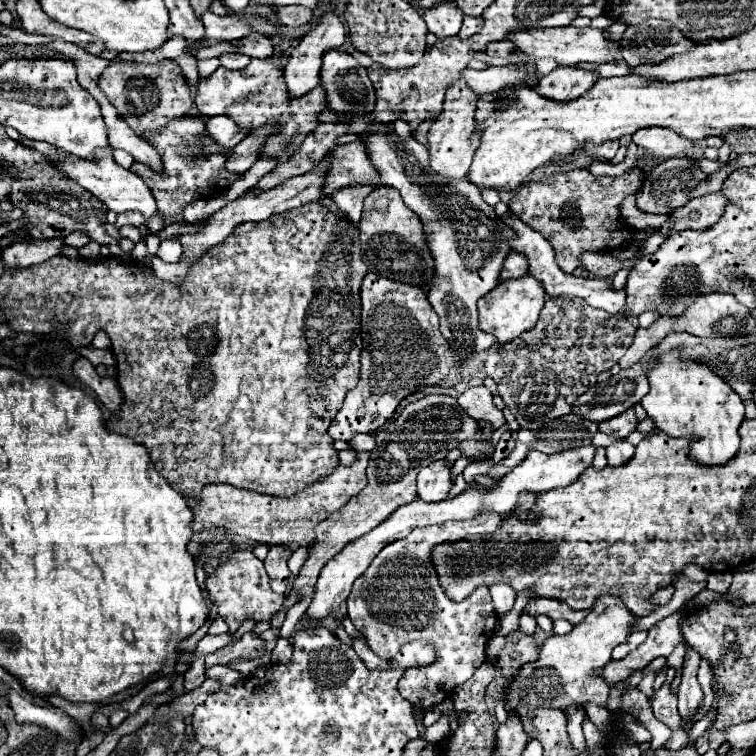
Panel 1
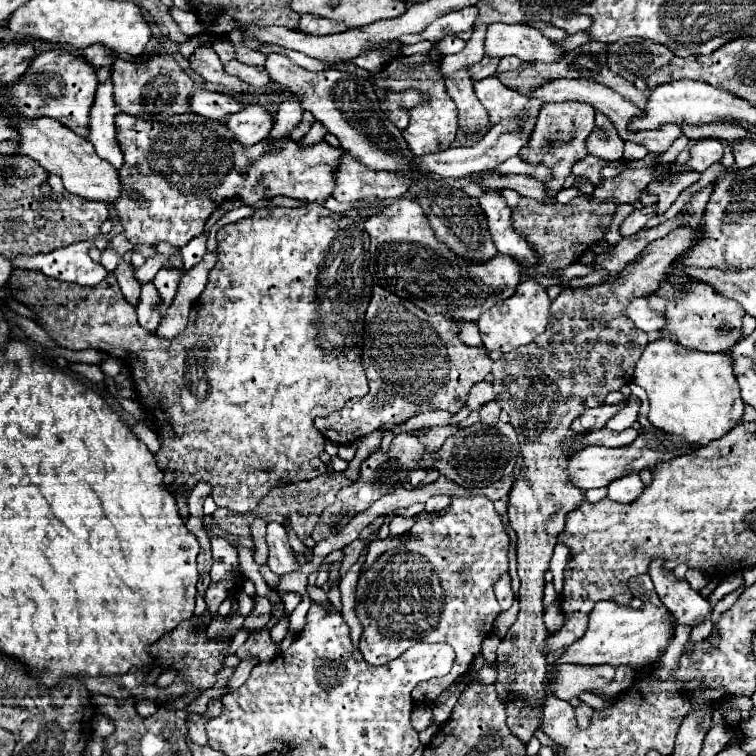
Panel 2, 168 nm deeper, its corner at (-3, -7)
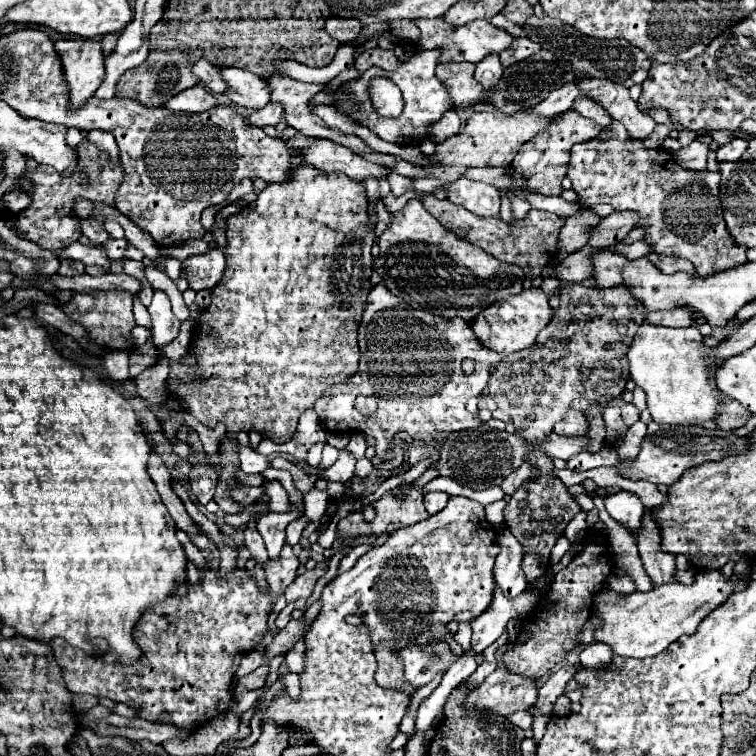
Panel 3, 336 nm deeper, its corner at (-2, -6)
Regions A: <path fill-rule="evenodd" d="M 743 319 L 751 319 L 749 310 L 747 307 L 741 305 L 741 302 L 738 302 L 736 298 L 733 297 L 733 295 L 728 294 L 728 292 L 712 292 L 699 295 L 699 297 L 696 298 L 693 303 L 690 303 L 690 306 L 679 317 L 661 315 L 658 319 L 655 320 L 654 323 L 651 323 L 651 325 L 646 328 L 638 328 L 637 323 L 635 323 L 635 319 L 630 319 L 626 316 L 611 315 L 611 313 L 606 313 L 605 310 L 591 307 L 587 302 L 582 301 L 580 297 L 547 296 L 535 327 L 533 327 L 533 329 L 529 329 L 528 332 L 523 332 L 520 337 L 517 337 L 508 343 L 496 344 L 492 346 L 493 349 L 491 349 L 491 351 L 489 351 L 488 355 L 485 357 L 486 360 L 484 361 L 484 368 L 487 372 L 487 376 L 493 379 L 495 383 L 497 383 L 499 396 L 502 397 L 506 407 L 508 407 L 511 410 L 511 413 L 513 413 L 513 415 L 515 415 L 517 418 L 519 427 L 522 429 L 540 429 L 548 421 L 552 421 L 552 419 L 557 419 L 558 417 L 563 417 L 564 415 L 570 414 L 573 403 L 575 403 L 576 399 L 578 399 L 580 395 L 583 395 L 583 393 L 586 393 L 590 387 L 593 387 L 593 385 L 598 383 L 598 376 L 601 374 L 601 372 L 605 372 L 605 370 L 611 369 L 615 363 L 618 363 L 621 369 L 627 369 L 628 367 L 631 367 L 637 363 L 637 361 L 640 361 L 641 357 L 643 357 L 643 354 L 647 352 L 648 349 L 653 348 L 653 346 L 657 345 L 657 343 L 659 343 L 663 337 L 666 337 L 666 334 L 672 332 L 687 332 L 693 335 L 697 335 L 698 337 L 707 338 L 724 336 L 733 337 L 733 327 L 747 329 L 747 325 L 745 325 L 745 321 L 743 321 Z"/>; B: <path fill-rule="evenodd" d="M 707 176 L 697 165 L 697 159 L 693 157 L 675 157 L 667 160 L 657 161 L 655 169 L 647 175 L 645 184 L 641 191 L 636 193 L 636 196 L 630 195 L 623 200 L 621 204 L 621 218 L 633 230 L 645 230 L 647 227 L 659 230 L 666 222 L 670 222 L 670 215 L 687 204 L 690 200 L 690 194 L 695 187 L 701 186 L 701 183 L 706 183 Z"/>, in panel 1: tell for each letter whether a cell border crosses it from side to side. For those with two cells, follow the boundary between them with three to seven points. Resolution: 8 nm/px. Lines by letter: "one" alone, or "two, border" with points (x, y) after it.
A: two, border (637, 327), (631, 342), (618, 362)
B: two, border (636, 196), (636, 206), (641, 211), (665, 213), (669, 216)

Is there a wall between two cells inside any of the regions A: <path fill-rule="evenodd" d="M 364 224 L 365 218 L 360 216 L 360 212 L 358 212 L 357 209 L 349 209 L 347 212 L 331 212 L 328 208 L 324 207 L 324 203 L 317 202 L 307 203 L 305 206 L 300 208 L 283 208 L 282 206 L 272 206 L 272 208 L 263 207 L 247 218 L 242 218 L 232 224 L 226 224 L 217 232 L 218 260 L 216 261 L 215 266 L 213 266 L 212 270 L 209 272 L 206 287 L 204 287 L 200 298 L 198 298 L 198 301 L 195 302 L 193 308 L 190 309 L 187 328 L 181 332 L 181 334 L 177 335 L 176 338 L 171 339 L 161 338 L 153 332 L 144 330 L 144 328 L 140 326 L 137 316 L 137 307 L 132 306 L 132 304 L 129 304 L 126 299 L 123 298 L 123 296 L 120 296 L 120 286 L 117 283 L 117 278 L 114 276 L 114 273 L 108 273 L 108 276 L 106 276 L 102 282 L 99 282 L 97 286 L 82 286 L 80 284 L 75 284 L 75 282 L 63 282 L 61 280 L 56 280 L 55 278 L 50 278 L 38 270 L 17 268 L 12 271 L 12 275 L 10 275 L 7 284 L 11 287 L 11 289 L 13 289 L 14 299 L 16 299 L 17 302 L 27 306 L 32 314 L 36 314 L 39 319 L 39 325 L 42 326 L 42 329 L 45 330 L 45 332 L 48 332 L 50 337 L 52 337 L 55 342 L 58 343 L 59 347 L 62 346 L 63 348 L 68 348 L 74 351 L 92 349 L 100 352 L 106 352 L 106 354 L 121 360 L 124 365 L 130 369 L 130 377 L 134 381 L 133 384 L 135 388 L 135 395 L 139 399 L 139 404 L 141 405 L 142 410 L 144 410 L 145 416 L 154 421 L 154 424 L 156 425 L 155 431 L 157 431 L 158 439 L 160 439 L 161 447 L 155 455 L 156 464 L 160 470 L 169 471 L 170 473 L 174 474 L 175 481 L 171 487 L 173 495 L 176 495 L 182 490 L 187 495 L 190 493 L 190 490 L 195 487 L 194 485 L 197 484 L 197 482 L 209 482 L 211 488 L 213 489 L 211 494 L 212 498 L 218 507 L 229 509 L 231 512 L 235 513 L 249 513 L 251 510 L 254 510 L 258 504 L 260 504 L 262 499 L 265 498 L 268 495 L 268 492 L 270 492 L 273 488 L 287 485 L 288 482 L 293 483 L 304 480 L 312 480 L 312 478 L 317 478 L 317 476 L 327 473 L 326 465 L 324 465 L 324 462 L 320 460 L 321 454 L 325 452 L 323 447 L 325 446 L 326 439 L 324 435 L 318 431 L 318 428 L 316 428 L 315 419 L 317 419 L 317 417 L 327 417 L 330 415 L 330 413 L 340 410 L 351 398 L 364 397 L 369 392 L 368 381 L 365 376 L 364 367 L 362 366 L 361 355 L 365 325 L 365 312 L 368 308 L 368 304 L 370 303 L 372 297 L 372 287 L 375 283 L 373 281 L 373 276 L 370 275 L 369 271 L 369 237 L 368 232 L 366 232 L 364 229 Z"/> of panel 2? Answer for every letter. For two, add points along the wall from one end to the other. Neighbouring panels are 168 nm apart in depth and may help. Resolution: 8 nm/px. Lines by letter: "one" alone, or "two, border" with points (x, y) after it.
A: one

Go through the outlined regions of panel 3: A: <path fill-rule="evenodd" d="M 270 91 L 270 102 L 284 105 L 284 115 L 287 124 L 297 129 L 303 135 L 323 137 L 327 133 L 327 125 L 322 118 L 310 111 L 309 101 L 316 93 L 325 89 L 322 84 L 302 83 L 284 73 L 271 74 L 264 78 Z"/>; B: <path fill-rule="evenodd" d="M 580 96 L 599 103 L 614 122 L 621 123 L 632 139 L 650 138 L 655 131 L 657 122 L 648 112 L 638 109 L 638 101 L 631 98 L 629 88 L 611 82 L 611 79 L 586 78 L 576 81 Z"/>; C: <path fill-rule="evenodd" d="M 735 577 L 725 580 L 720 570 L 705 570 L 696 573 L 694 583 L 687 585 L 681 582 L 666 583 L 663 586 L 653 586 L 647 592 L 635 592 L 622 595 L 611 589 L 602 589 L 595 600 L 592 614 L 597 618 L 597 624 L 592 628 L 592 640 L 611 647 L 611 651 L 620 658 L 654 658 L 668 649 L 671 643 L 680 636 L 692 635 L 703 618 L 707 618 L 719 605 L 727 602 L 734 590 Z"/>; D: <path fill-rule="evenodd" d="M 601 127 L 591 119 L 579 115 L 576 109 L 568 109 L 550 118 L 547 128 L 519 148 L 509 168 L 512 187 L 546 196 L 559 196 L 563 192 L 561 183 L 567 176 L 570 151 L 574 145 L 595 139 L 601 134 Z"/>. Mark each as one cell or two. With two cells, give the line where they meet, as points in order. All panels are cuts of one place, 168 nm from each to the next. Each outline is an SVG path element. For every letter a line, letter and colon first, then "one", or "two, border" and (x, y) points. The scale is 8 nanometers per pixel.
A: one
B: one
C: one
D: one

